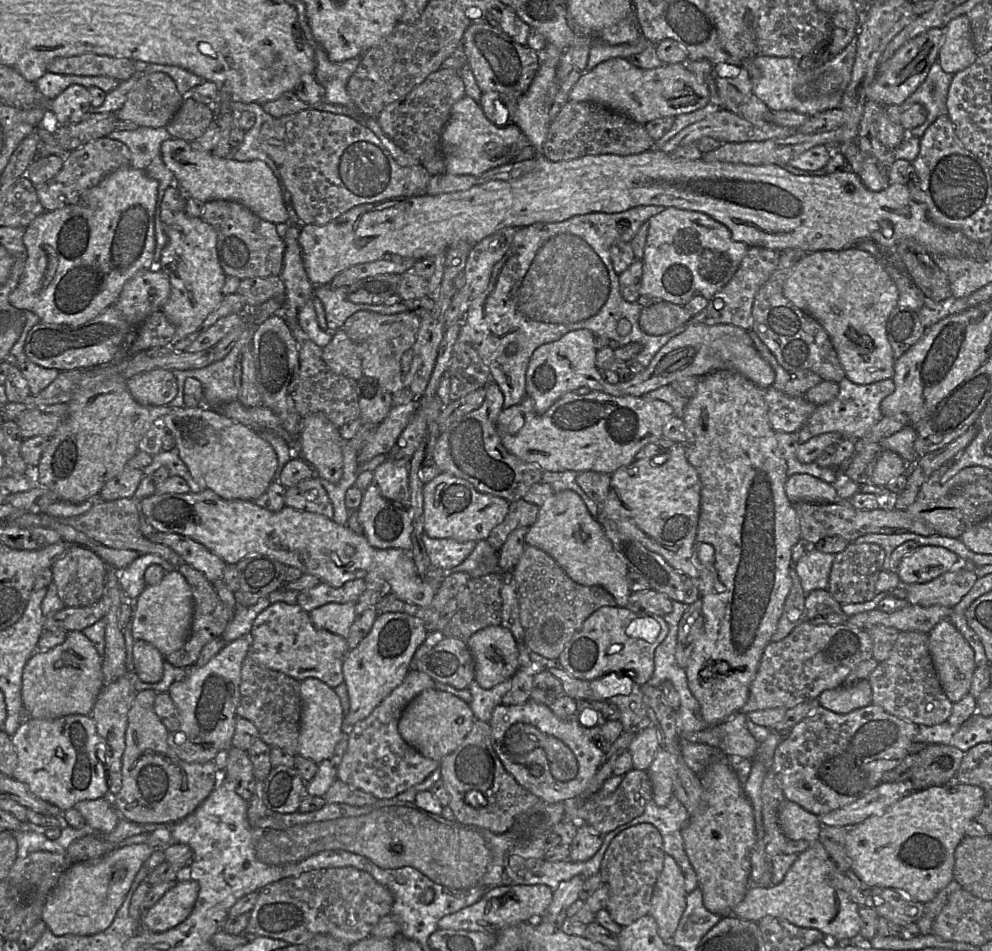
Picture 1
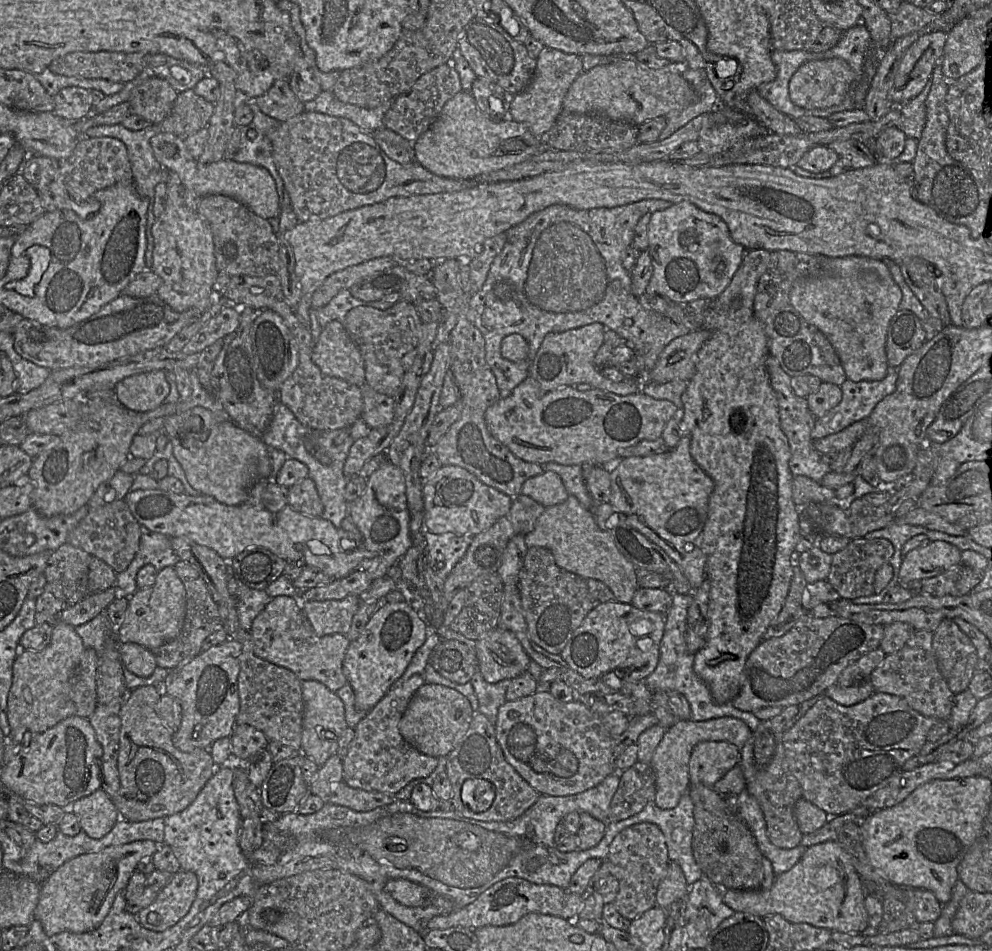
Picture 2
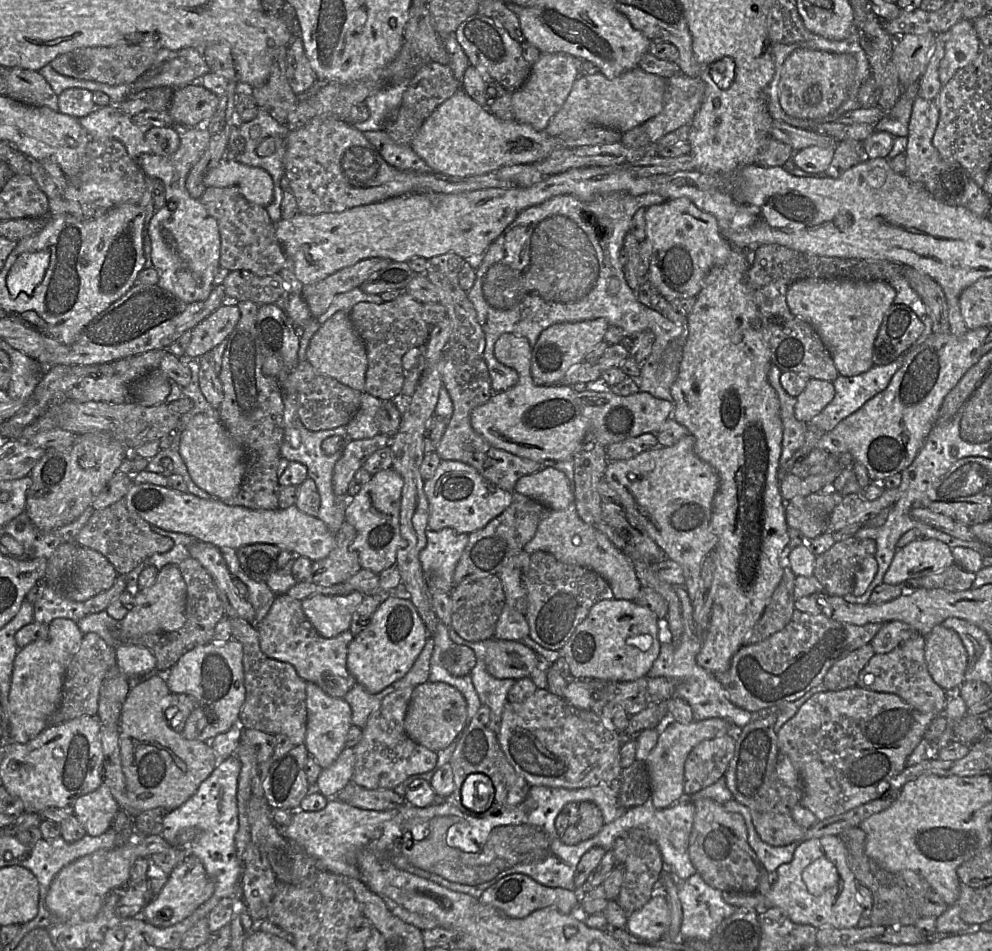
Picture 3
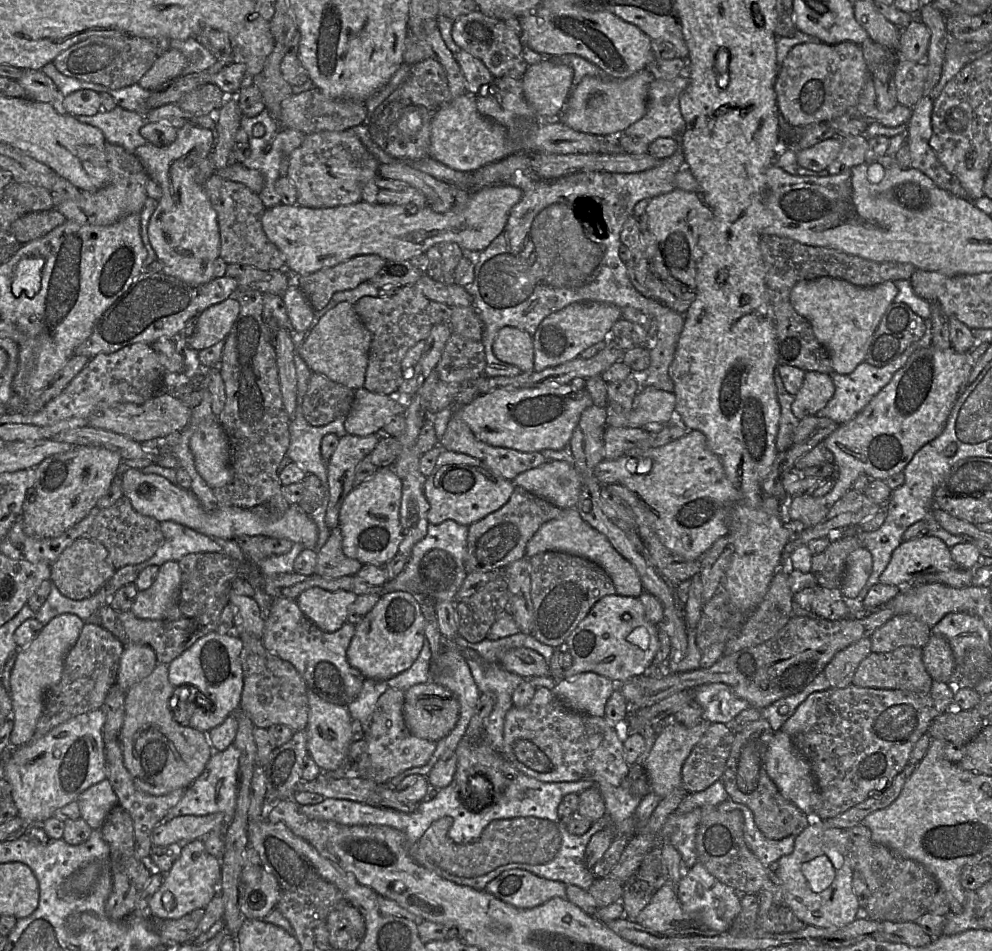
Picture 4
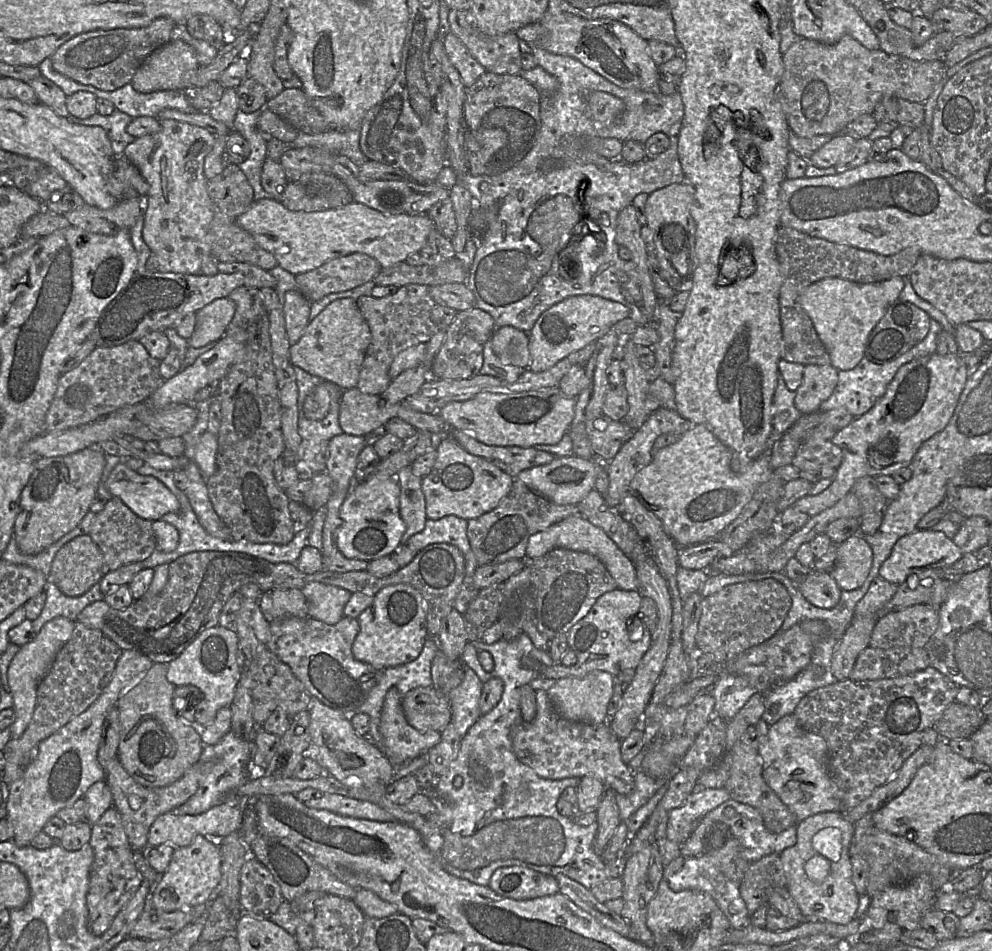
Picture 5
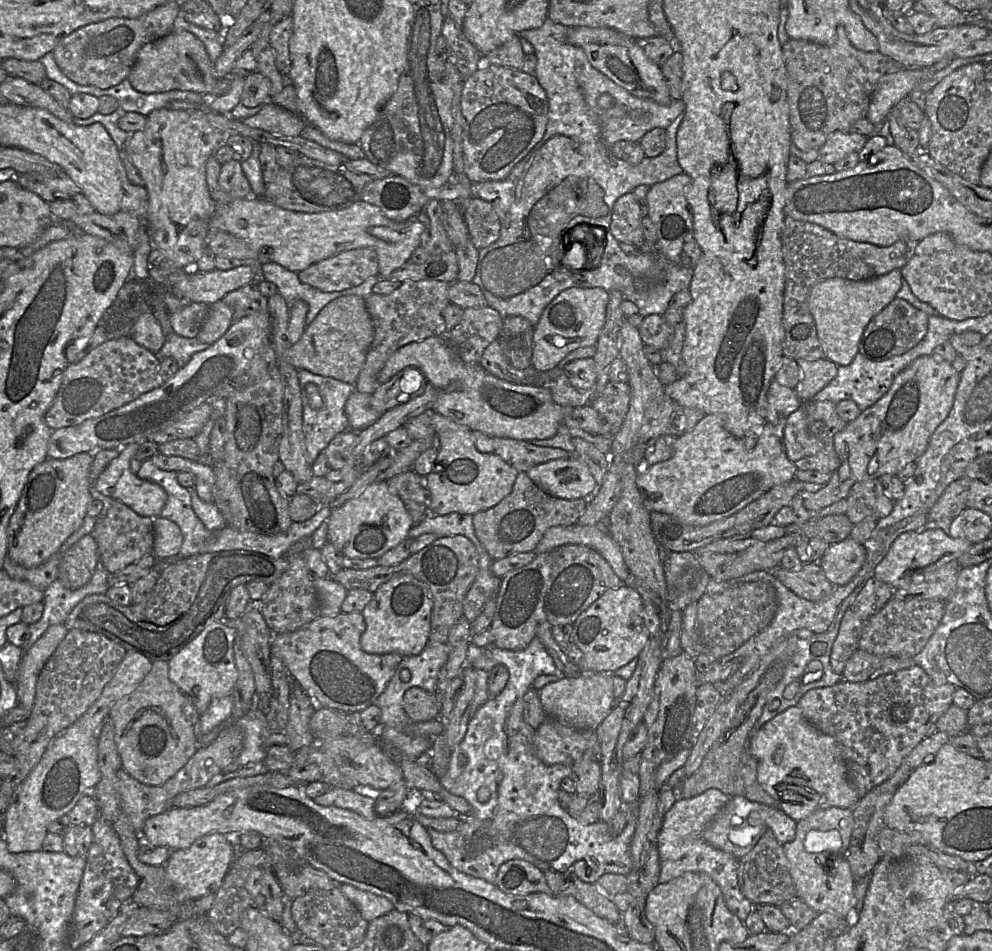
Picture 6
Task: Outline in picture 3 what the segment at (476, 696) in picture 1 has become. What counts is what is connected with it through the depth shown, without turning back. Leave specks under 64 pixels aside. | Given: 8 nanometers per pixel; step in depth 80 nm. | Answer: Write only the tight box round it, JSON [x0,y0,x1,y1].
[470,639,515,735]

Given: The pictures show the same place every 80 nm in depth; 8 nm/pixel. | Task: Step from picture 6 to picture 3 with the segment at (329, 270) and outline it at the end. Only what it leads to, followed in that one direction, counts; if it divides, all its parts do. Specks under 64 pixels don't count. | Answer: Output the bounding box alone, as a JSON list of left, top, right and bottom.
[301,257,391,318]

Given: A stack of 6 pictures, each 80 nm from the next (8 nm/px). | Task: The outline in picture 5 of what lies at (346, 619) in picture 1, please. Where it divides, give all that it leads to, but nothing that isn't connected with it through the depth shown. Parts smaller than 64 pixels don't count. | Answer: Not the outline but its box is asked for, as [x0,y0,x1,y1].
[302,582,351,625]

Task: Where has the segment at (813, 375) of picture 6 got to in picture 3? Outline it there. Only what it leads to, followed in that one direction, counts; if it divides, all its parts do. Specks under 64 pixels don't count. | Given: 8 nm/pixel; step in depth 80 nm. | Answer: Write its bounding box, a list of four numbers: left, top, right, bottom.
[794,378,834,423]

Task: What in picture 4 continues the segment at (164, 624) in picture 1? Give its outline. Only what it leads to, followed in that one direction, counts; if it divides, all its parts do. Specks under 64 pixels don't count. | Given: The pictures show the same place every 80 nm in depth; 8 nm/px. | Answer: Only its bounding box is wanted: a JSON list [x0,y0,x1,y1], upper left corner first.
[132,561,180,620]

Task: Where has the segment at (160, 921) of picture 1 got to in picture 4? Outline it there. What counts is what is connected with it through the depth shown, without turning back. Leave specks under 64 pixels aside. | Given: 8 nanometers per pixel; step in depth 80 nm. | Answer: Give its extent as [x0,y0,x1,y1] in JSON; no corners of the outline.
[146,839,220,920]

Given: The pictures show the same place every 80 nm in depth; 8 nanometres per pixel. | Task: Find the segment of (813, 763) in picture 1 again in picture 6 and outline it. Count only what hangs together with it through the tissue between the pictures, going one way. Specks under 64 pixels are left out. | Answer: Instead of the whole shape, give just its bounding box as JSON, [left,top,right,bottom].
[798,666,956,798]

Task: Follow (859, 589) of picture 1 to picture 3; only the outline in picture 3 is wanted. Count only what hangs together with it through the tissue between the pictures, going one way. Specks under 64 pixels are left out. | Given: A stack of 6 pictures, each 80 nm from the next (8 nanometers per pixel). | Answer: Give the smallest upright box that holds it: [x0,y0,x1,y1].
[814,536,877,597]

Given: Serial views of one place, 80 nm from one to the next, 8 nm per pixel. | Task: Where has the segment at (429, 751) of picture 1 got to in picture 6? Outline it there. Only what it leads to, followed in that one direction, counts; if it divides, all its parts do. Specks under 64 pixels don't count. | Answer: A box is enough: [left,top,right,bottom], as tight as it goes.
[403,687,440,723]

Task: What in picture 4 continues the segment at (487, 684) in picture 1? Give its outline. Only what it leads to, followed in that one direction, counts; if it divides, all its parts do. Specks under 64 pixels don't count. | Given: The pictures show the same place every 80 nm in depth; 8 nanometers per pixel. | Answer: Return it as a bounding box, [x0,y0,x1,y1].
[500,648,550,679]

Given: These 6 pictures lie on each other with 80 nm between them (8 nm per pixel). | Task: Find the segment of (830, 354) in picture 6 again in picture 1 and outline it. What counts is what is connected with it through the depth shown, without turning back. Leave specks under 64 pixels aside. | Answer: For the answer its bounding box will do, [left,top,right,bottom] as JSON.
[783,248,898,384]

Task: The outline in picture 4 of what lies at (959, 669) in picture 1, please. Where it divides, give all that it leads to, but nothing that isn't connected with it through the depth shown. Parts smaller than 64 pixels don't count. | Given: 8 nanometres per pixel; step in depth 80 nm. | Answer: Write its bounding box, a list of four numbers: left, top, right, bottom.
[923,633,955,683]

